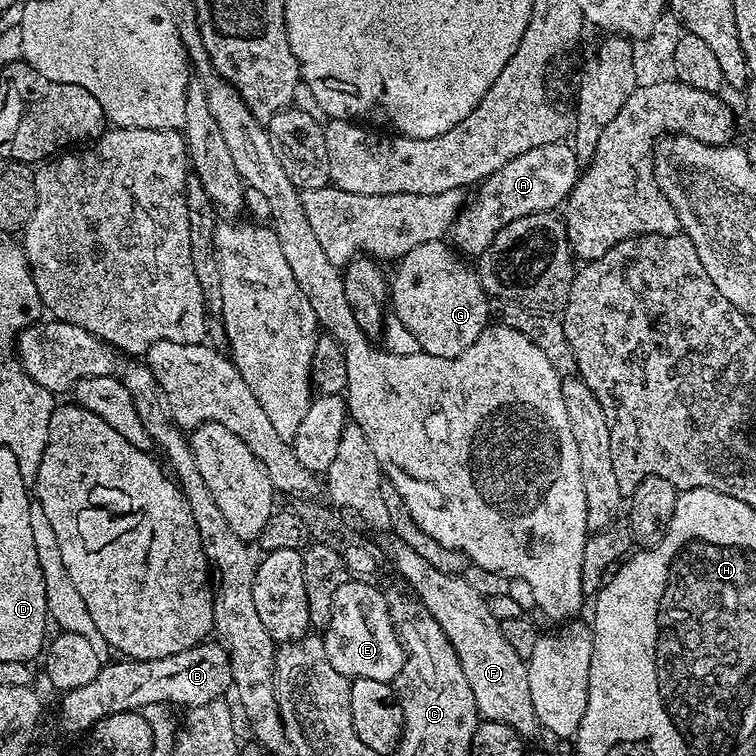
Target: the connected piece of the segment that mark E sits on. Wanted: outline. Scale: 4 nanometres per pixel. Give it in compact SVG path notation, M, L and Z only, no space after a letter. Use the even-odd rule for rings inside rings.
M350 578L334 590L334 606L328 627L323 629L322 639L330 666L352 680L374 678L378 682L392 682L404 669L406 653L400 645L400 636L394 626L388 624L384 600L373 592L367 579Z

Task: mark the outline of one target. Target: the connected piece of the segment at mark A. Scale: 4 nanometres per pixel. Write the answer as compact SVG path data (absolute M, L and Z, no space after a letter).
M529 154L519 156L502 170L490 174L480 181L476 192L460 209L456 221L450 229L450 244L464 258L479 258L494 242L502 226L510 226L526 214L538 214L559 209L574 190L576 181L582 175L582 165L572 154L566 156L544 156L548 154Z

